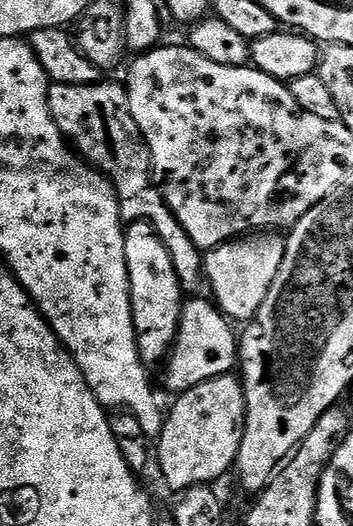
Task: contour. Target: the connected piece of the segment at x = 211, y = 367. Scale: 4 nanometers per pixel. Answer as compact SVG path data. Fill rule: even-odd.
M189 299L180 315L180 332L176 335L176 343L166 361L168 367L168 388L172 394L179 394L206 382L210 378L229 375L238 364L238 336L232 333L233 325L227 316L216 307L211 299Z

